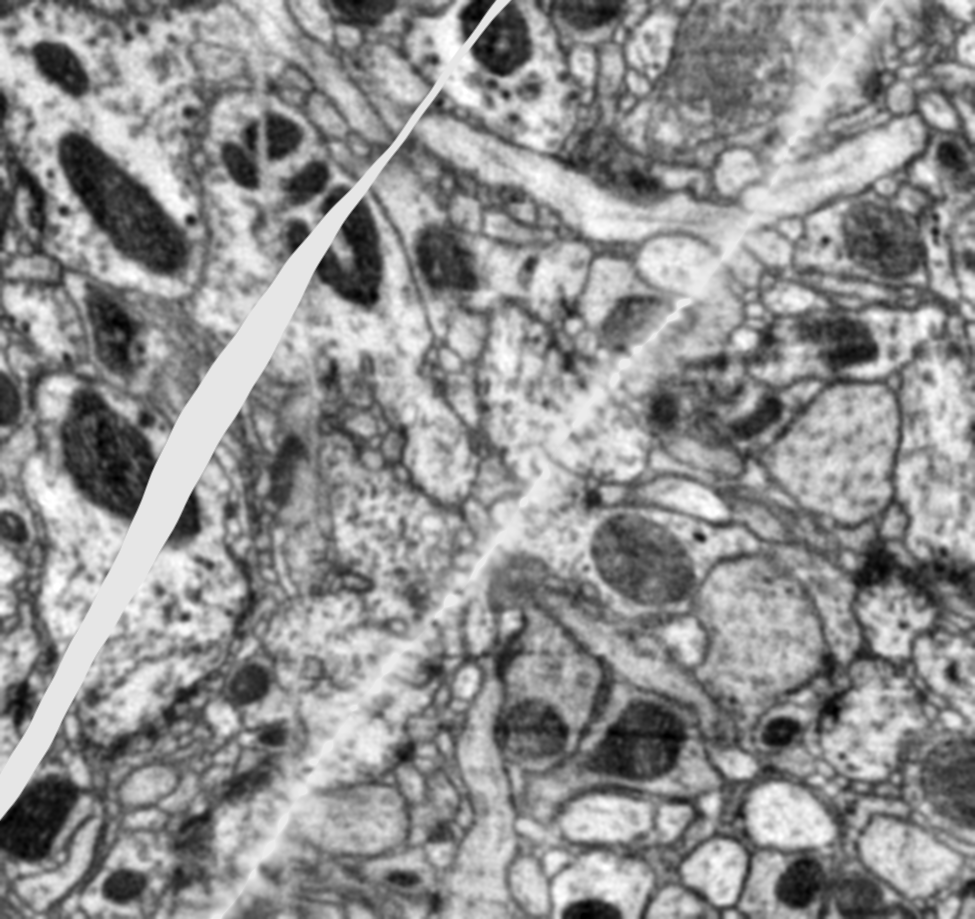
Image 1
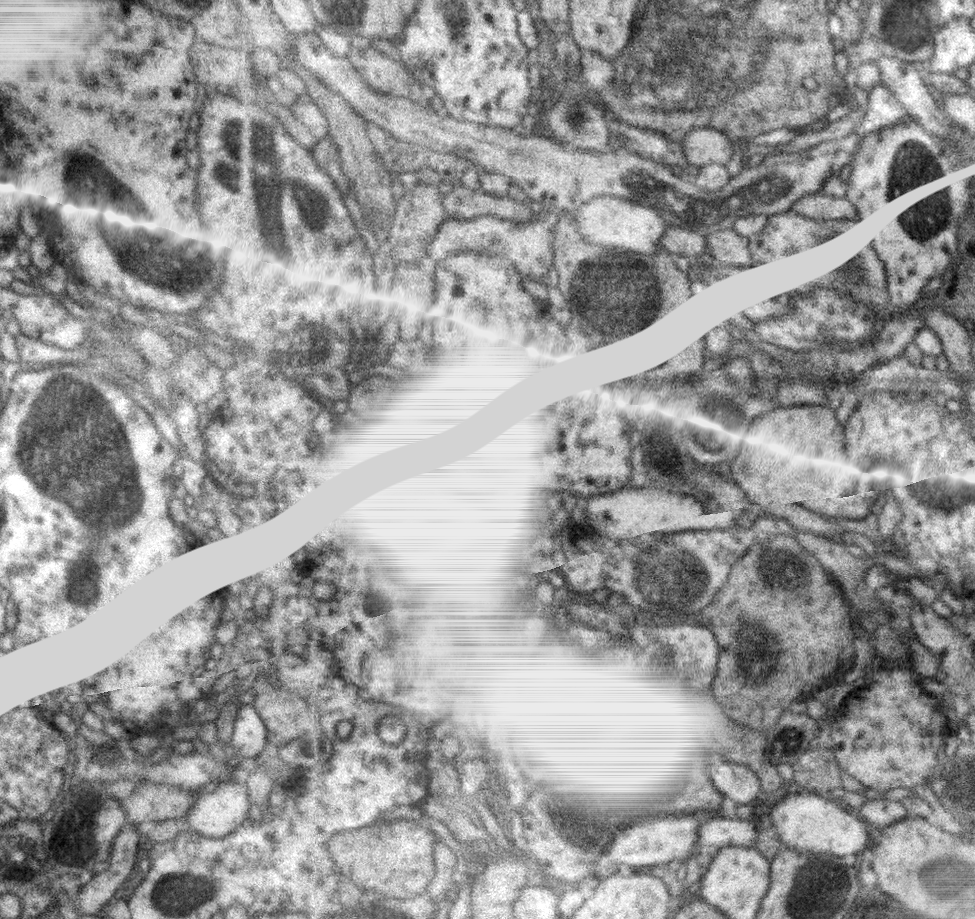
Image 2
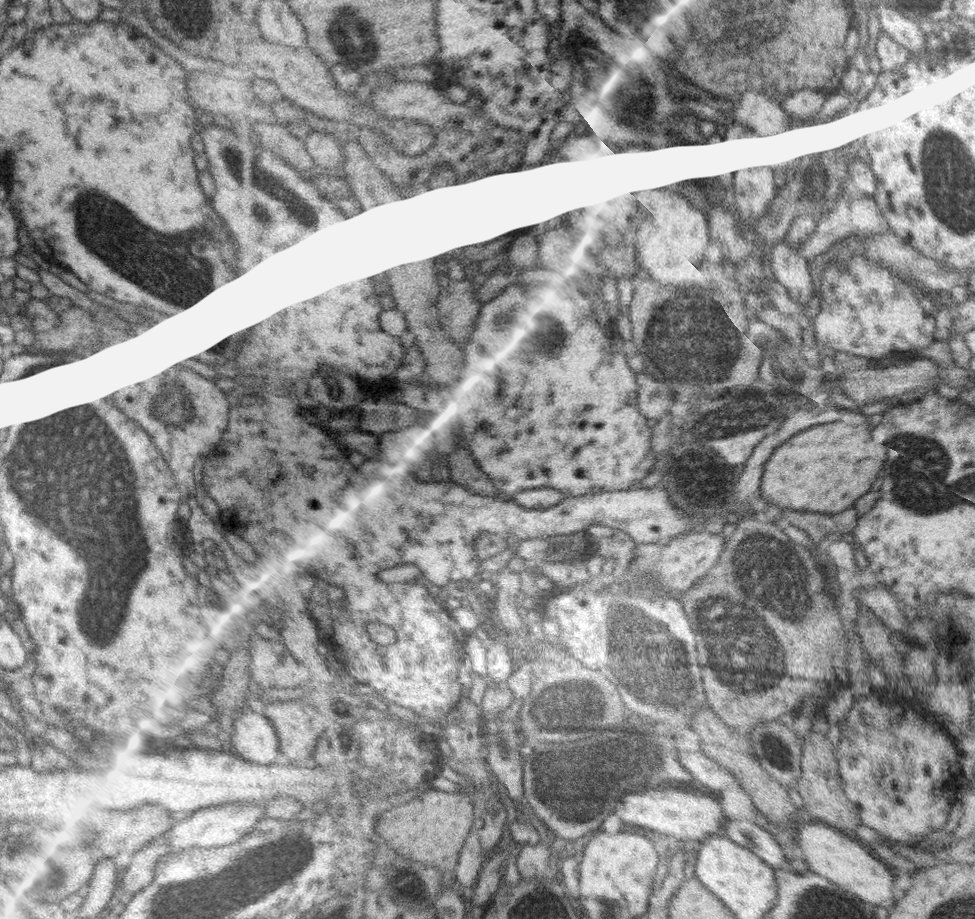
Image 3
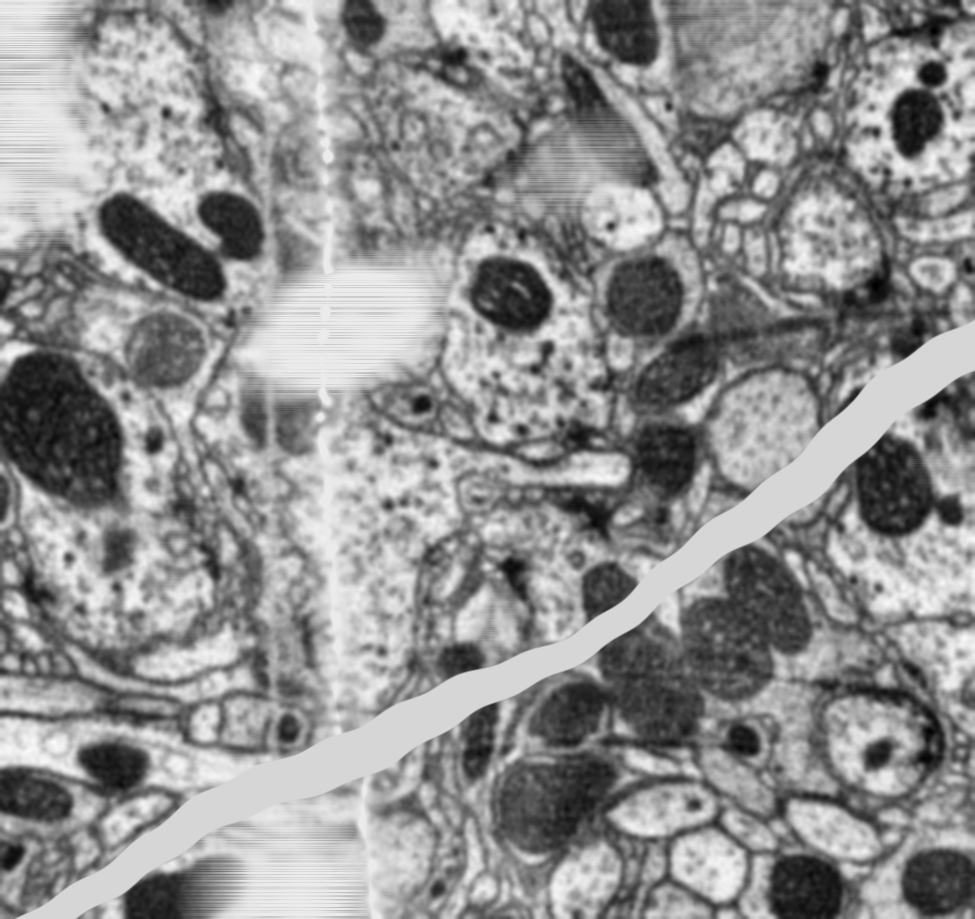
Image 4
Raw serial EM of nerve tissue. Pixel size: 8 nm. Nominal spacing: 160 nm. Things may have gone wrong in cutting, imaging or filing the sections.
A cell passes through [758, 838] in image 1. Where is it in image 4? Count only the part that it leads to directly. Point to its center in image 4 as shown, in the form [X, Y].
[834, 831]

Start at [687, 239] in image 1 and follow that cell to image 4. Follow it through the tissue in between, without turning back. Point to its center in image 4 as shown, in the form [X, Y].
[621, 217]

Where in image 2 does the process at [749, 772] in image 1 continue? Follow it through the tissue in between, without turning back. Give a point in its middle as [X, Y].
[737, 782]

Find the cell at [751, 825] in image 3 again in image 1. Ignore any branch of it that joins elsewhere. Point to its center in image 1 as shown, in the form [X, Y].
[673, 817]

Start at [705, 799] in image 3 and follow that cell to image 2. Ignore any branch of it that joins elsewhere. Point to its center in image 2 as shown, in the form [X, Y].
[655, 843]

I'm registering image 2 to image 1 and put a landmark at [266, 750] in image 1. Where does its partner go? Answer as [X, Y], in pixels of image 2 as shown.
[293, 761]

